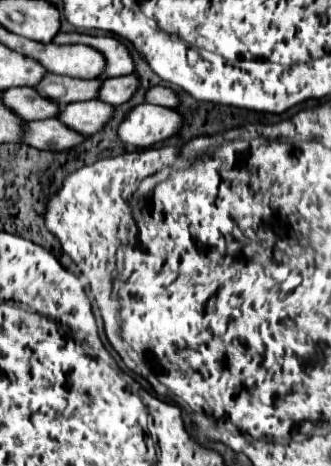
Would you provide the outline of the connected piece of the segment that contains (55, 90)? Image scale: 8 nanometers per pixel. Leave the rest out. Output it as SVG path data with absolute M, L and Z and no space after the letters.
M45 73L43 81L39 81L33 89L63 107L73 101L95 99L99 85L101 85L99 79L73 79L73 77Z

